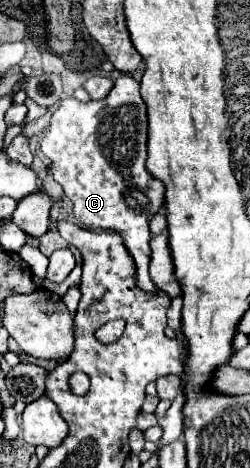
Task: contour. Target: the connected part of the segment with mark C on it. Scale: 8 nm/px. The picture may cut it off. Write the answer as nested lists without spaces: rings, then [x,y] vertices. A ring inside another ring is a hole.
[[[122,74],[104,100],[78,102],[74,96],[60,100],[50,128],[40,142],[40,150],[52,160],[50,172],[54,180],[74,202],[76,220],[88,228],[116,230],[136,262],[136,286],[148,294],[156,294],[158,286],[148,274],[148,222],[164,204],[164,184],[144,166],[148,156],[146,140],[148,118],[140,84],[132,74]]]

